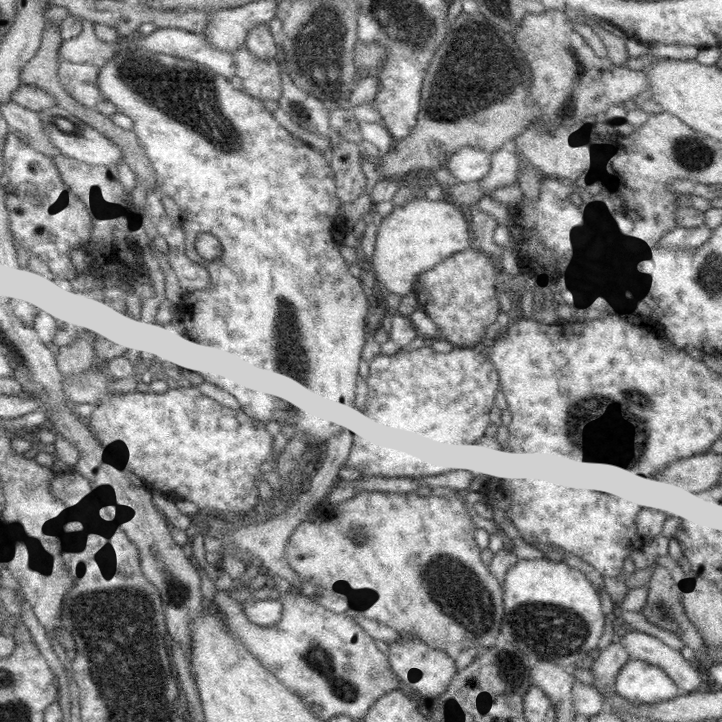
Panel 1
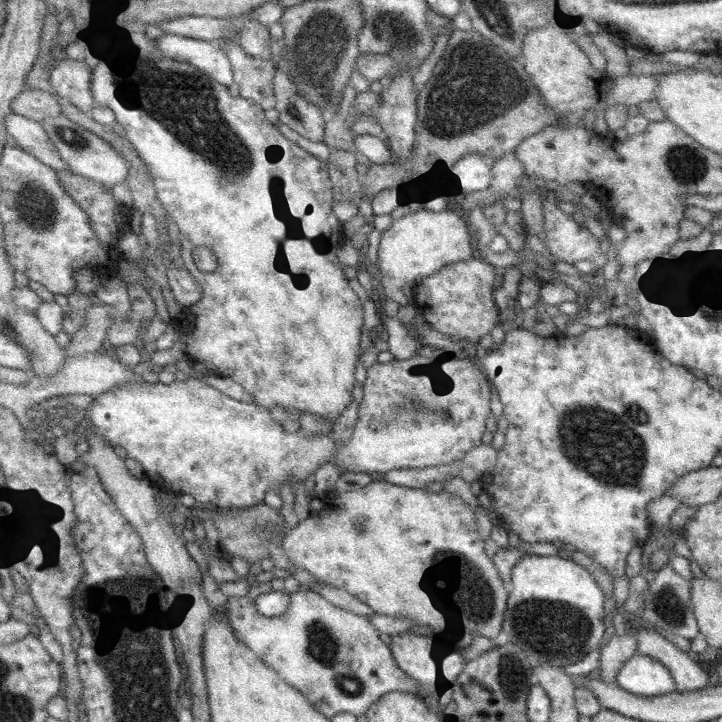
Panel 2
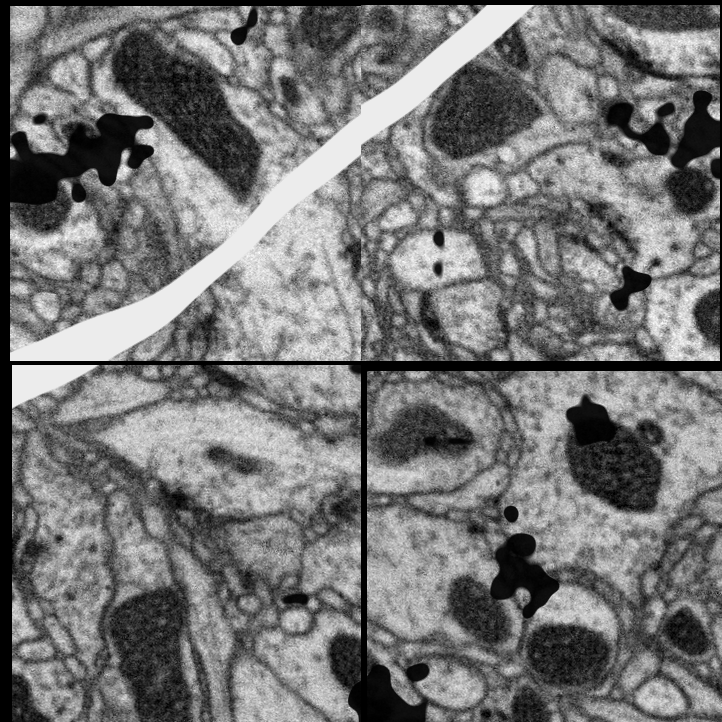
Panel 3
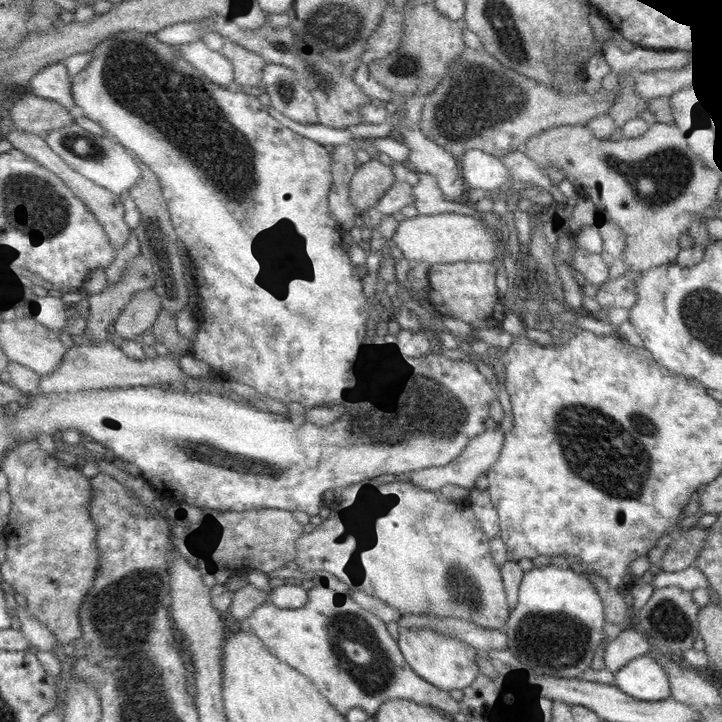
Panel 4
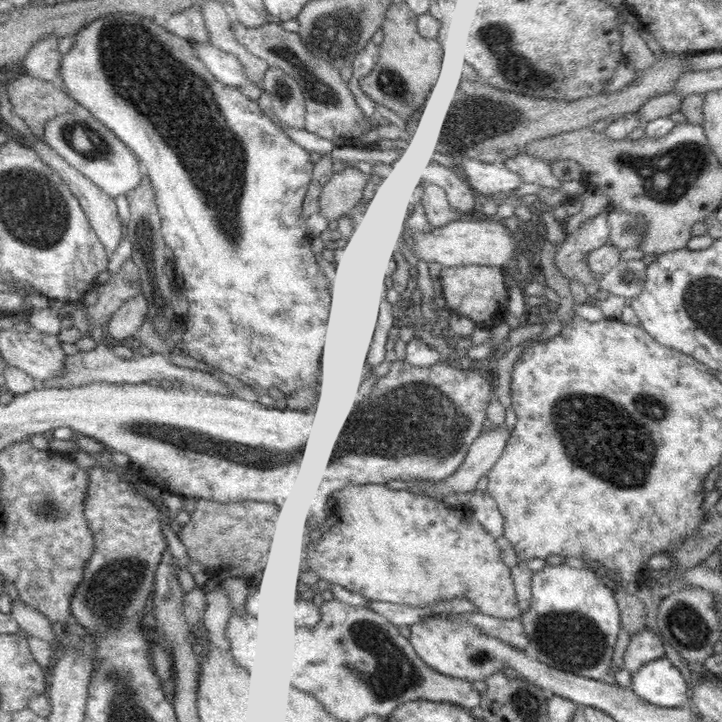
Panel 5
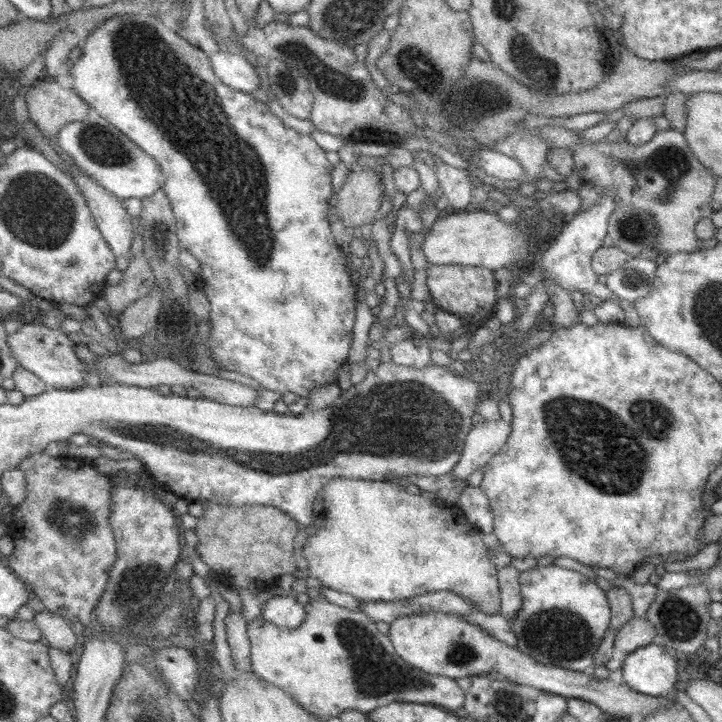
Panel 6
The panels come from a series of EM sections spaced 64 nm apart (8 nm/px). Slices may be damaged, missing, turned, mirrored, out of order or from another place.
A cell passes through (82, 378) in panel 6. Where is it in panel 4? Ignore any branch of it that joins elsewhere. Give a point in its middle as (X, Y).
(25, 340)

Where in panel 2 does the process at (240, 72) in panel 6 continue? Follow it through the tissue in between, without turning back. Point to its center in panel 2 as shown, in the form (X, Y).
(207, 56)

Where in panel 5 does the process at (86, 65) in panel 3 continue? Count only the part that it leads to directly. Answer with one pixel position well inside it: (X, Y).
(43, 62)

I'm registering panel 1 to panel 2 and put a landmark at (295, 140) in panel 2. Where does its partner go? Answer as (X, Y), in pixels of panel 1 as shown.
(298, 130)

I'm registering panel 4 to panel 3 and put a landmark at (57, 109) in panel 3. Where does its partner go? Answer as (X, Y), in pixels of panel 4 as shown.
(46, 121)

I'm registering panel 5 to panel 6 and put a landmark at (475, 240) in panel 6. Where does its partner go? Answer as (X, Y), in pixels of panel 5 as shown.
(486, 243)

